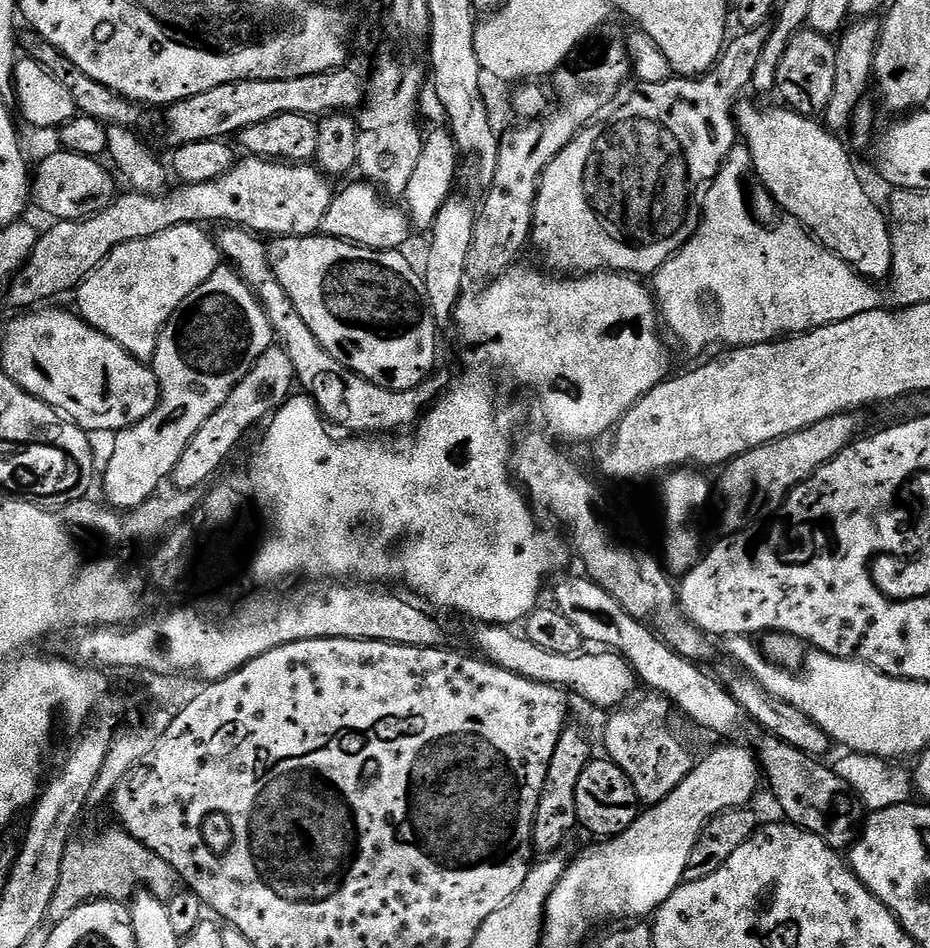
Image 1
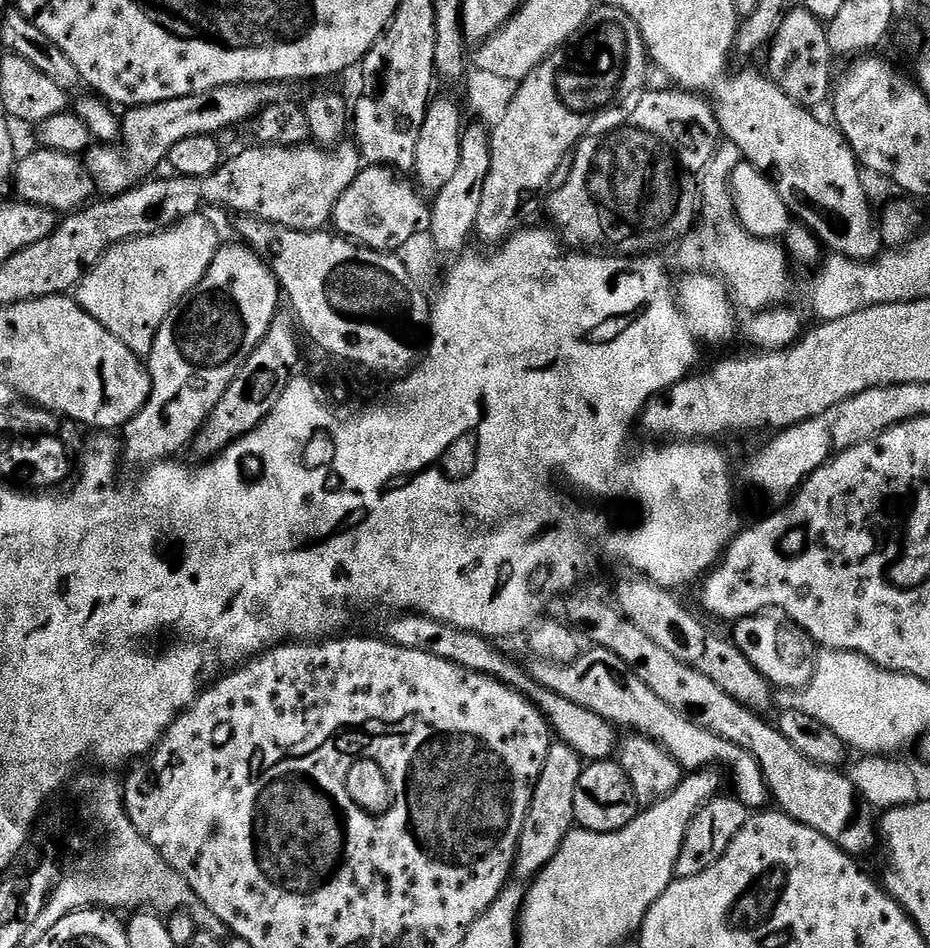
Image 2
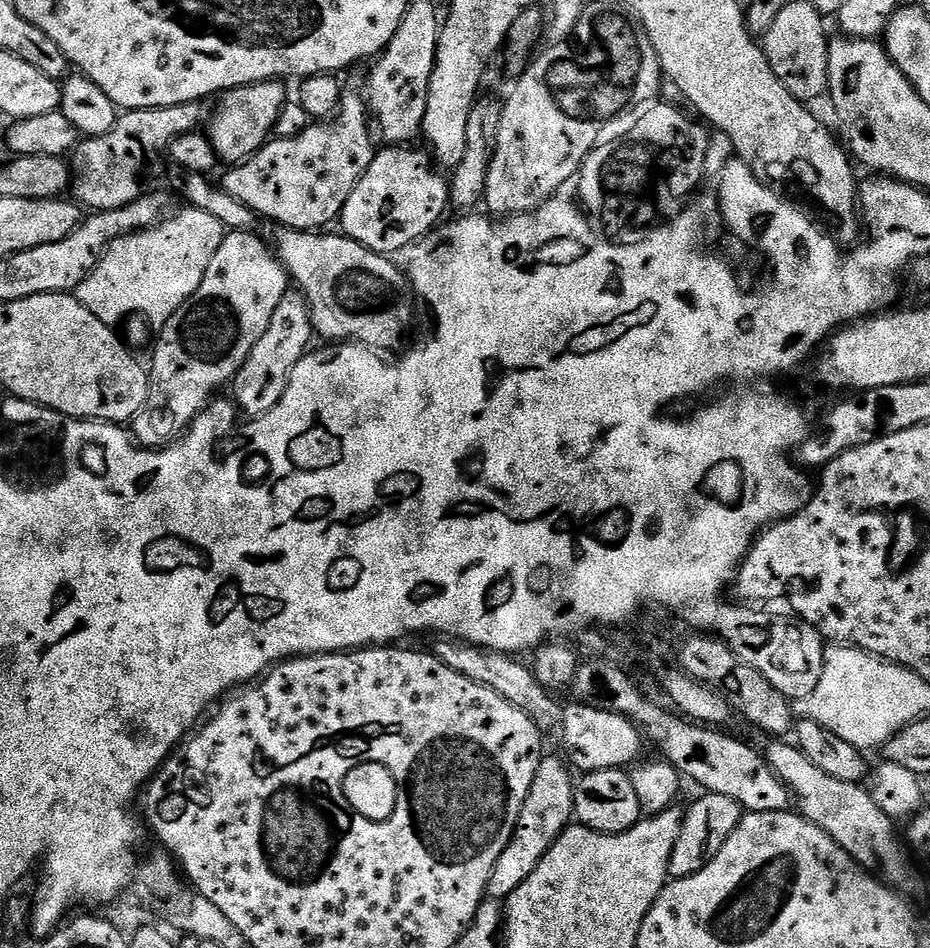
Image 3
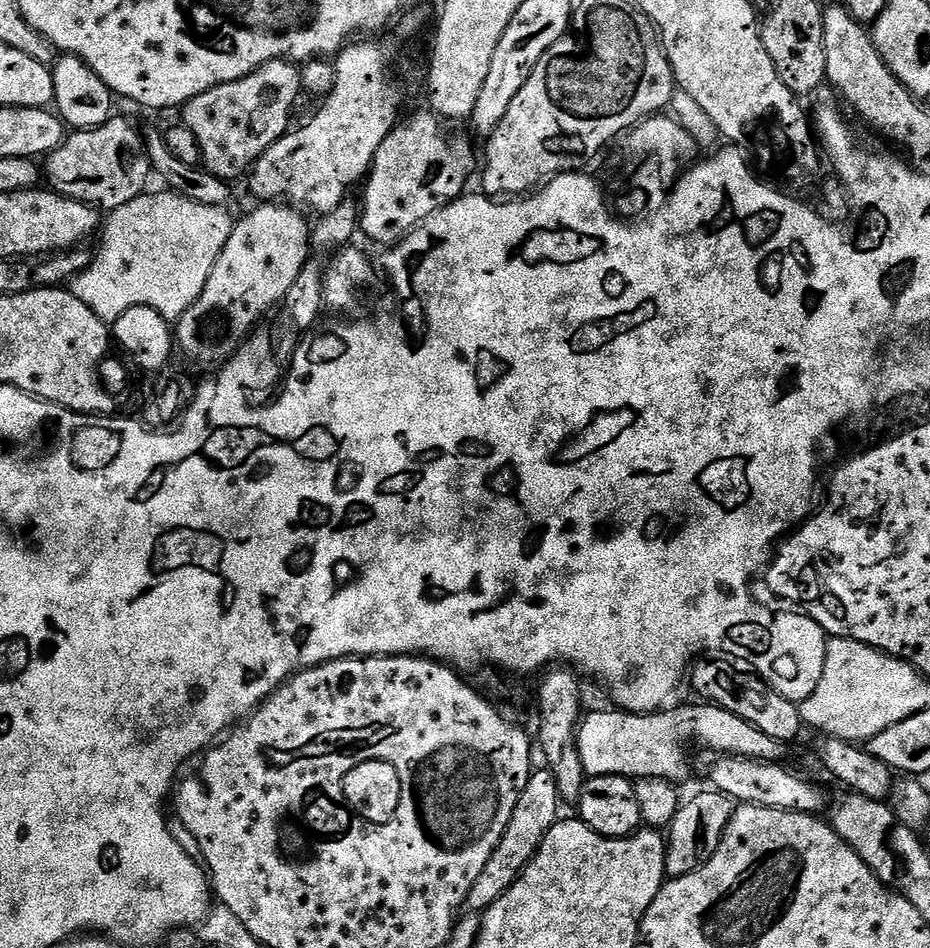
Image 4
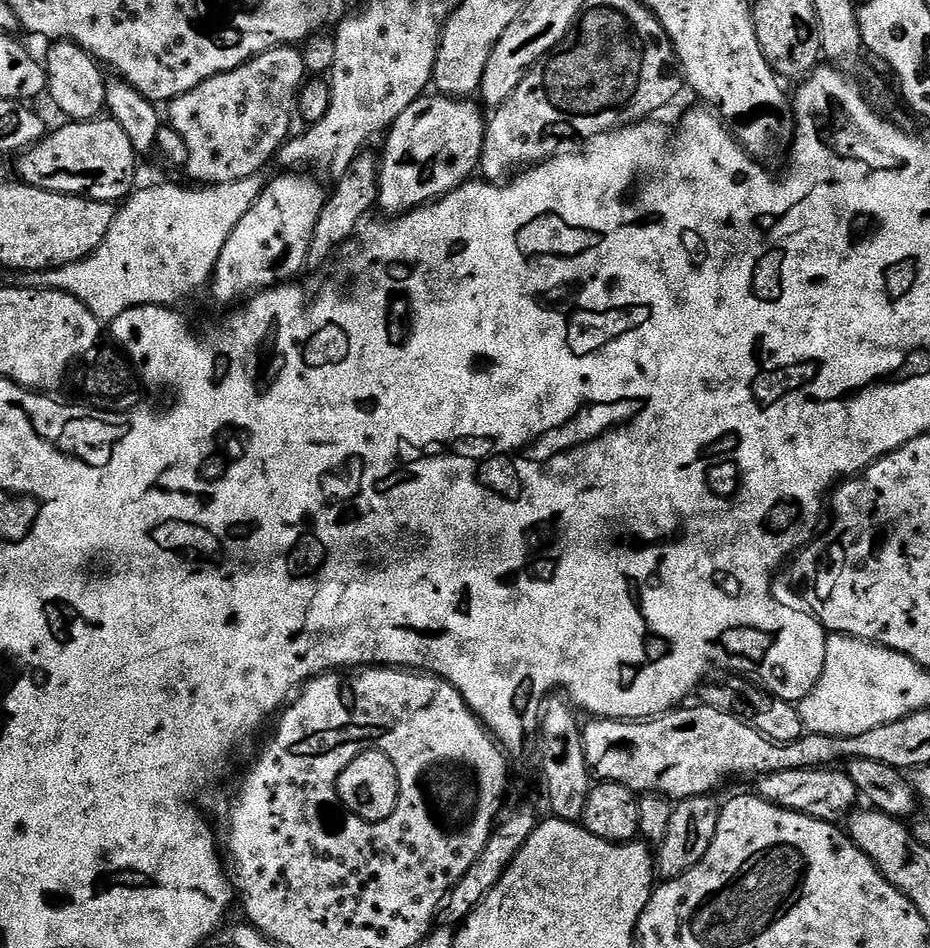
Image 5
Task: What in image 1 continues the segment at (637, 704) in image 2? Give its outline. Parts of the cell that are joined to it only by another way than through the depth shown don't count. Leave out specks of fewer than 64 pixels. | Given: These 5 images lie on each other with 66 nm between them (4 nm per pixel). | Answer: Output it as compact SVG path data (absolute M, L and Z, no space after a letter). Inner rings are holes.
M480 624L477 629L476 644L480 647L478 652L488 663L497 664L502 670L510 670L539 684L549 684L565 690L573 688L586 703L593 704L596 708L615 710L637 691L636 671L619 652L588 650L592 652L585 651L583 654L570 656L554 654L550 650L542 650L542 646L530 642L527 636L502 624Z

